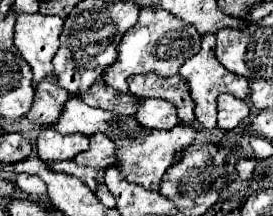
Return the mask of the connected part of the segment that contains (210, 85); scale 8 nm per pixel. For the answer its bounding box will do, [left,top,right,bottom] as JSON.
[179,35,249,127]

